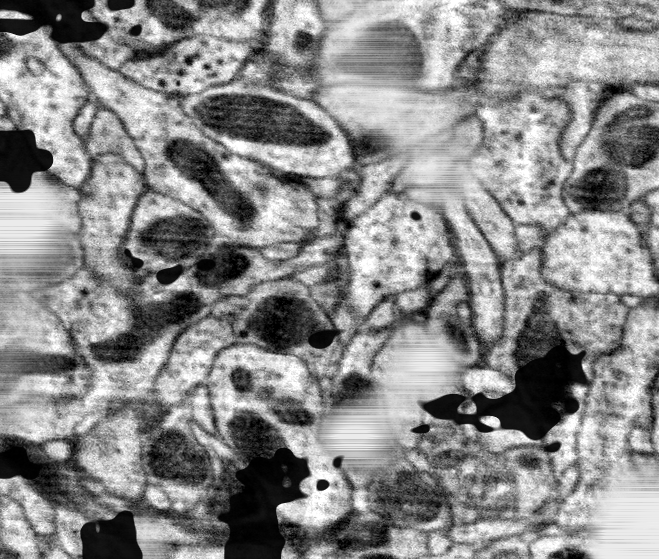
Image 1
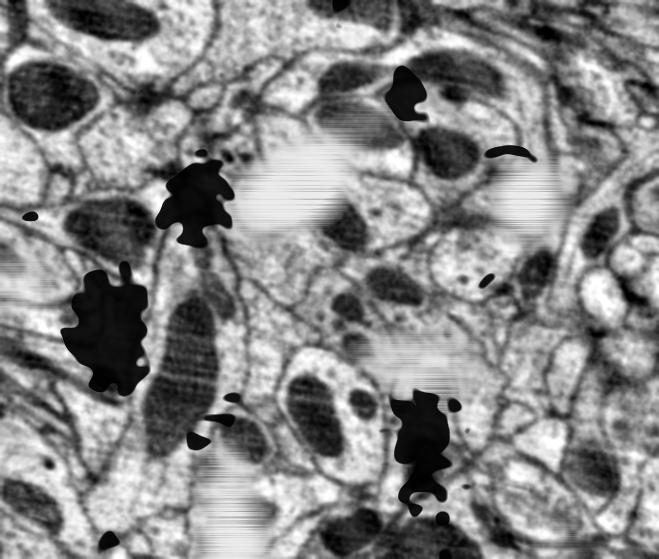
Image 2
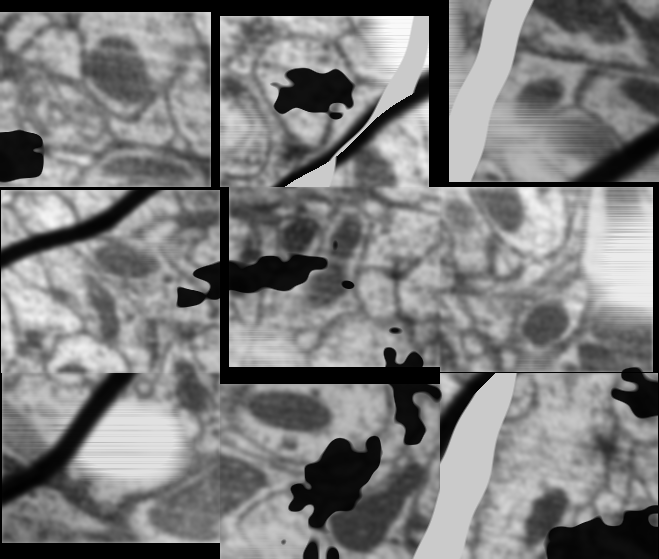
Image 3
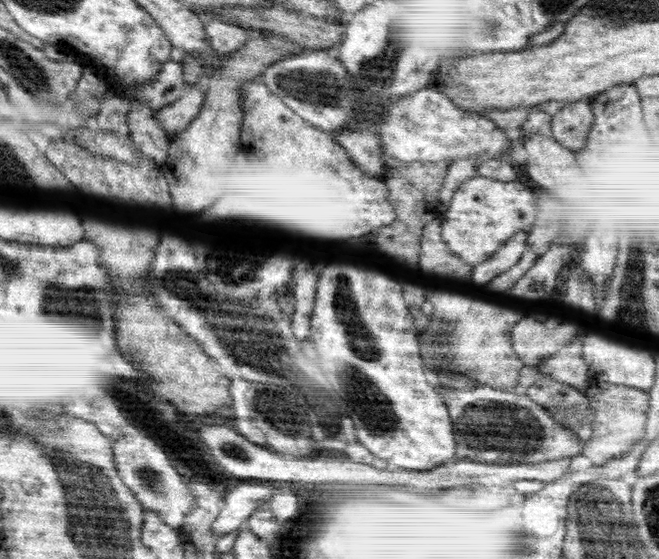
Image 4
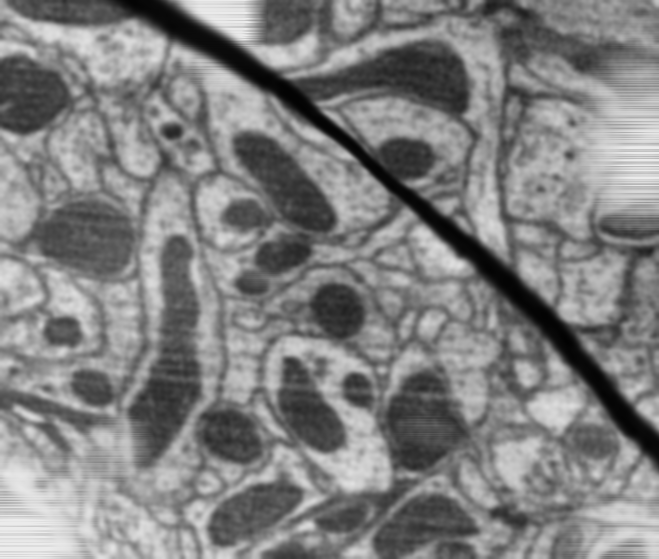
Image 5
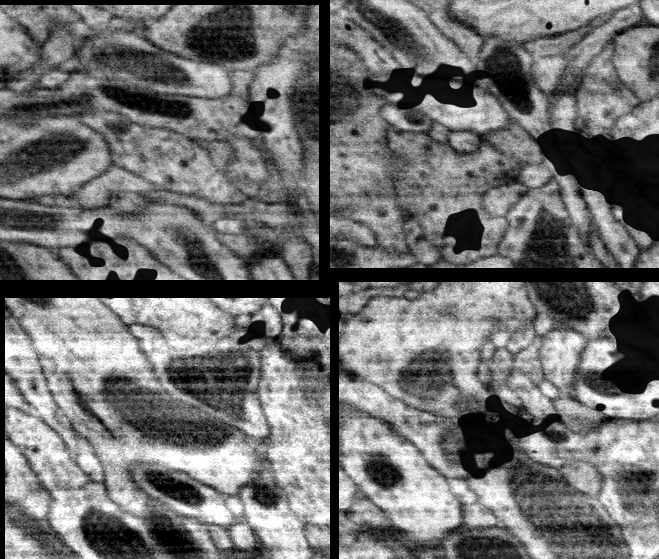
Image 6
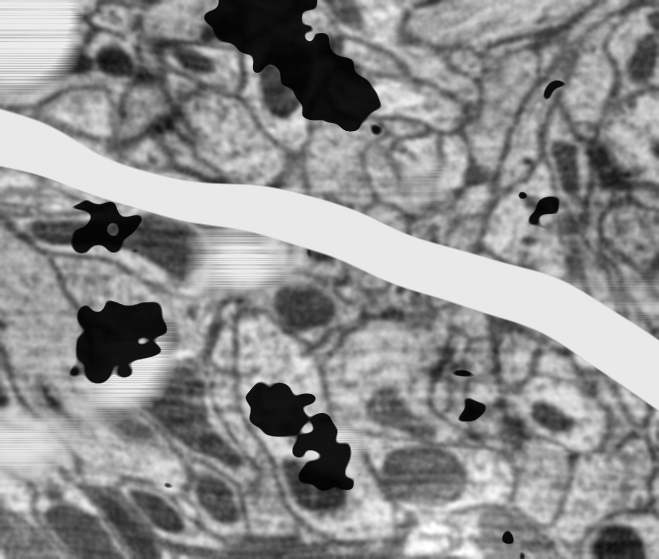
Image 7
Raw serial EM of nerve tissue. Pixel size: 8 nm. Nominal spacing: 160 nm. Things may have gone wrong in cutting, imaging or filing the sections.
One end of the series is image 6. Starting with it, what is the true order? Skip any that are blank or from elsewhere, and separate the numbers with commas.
6, 7, 4, 1, 5, 2, 3

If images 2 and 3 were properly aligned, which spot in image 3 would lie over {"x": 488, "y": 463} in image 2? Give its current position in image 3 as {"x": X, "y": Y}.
{"x": 16, "y": 70}

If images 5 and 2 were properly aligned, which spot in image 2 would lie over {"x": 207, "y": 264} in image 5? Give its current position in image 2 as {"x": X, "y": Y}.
{"x": 232, "y": 264}

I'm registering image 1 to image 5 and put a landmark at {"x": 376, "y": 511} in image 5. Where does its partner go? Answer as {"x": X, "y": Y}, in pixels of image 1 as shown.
{"x": 321, "y": 526}

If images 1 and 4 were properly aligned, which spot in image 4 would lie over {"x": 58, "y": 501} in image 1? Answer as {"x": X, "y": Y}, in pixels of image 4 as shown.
{"x": 150, "y": 437}

